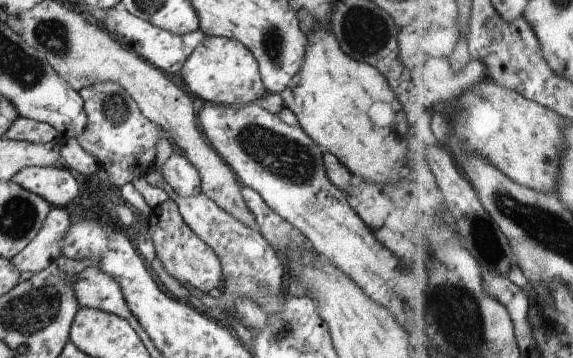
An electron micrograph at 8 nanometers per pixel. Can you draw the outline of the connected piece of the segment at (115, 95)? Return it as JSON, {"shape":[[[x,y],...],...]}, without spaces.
{"shape":[[[96,82],[79,92],[85,103],[87,124],[76,139],[80,147],[96,159],[99,169],[108,173],[109,181],[120,188],[150,173],[155,163],[156,143],[161,137],[160,127],[144,117],[135,99],[120,84]]]}

